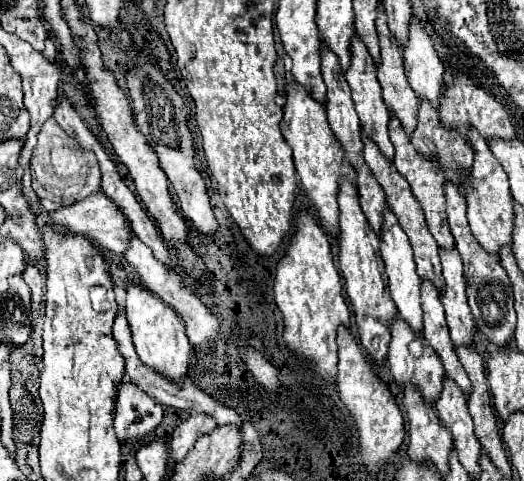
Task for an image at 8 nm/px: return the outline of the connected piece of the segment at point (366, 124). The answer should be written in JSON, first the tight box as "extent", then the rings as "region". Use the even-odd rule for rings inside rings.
{"extent":[345,33,393,161],"region":[[[357,33],[351,37],[351,65],[345,73],[347,77],[347,83],[353,91],[353,101],[355,101],[355,111],[361,119],[361,127],[363,131],[379,145],[379,149],[383,151],[383,155],[393,161],[393,145],[389,141],[389,133],[387,133],[387,123],[389,123],[389,111],[383,103],[383,97],[381,97],[381,85],[377,81],[377,63],[373,61],[373,57],[369,55],[369,51],[365,49],[365,43],[357,37]]]}

